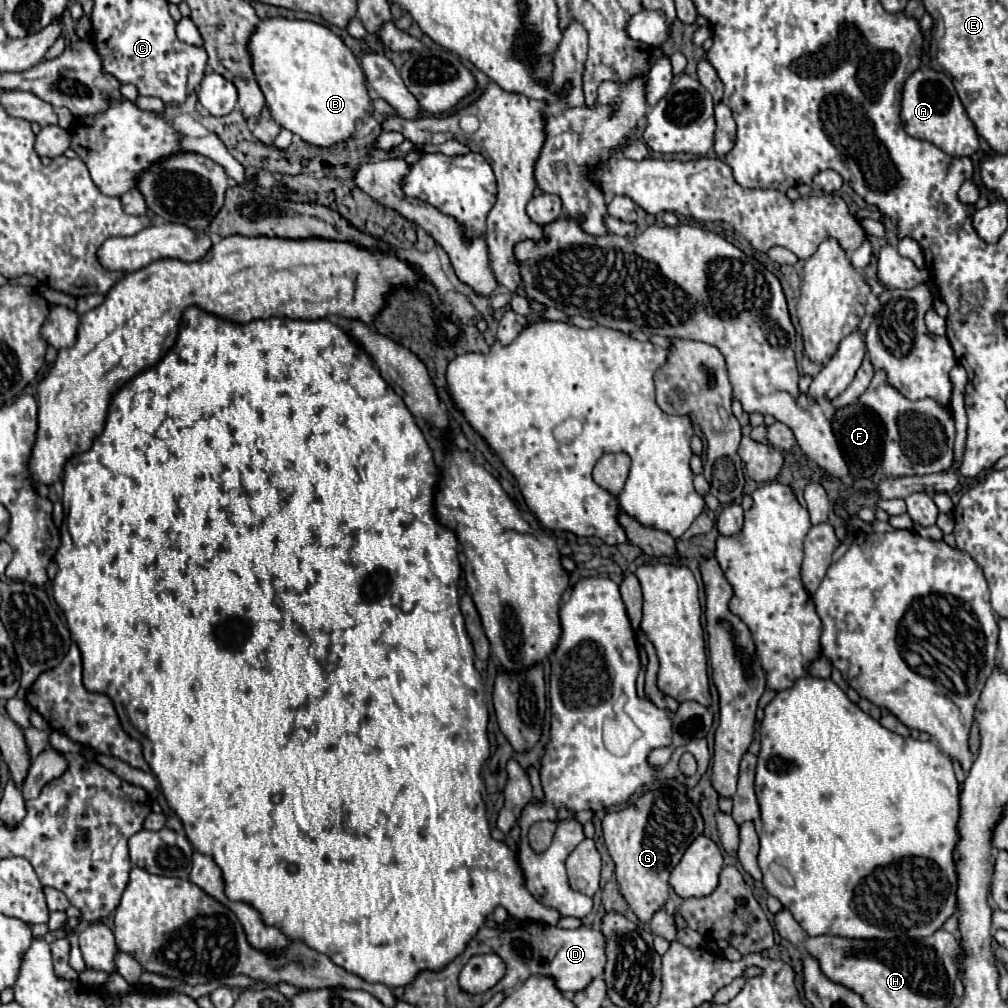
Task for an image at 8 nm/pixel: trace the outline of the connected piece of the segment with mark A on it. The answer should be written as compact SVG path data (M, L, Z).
M919 68L907 78L903 86L901 122L909 136L917 140L927 140L953 158L971 156L973 152L979 150L979 136L955 92L953 80L943 72L931 72L931 68Z

